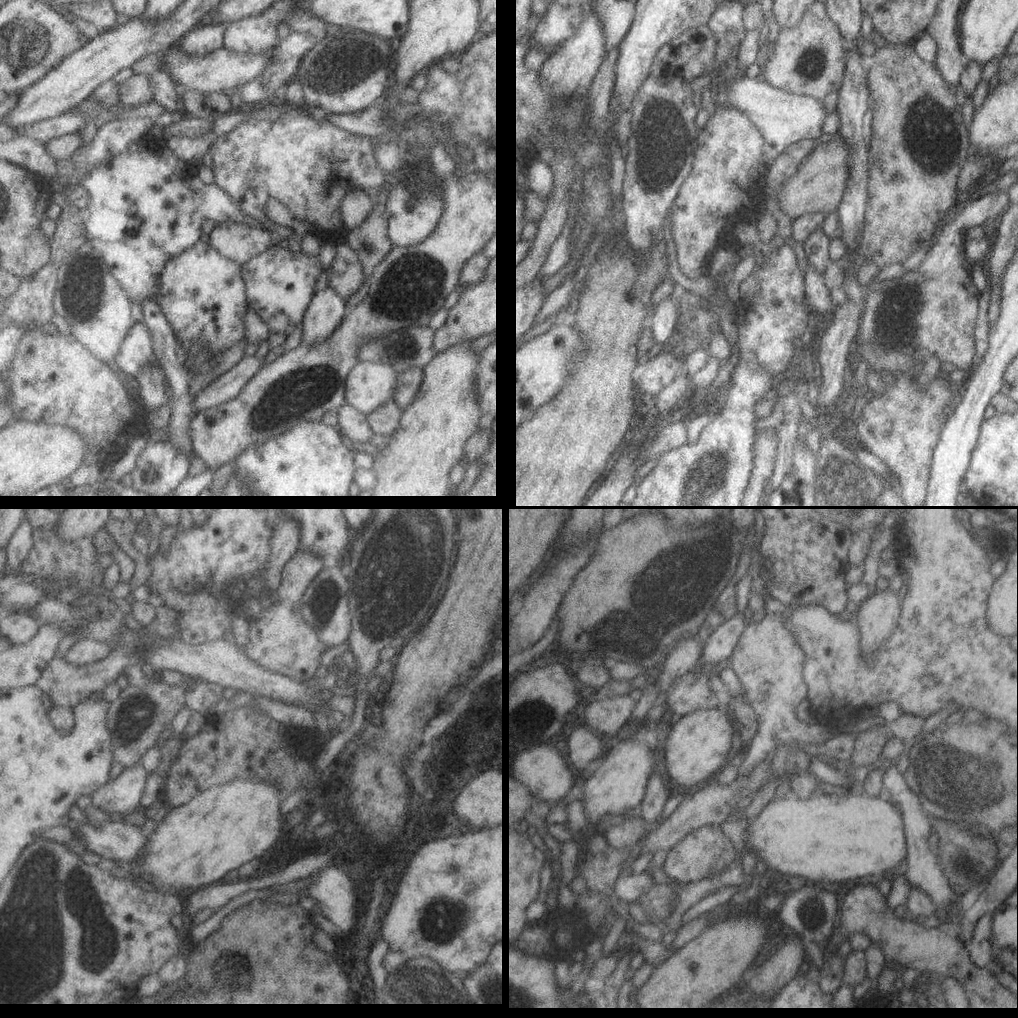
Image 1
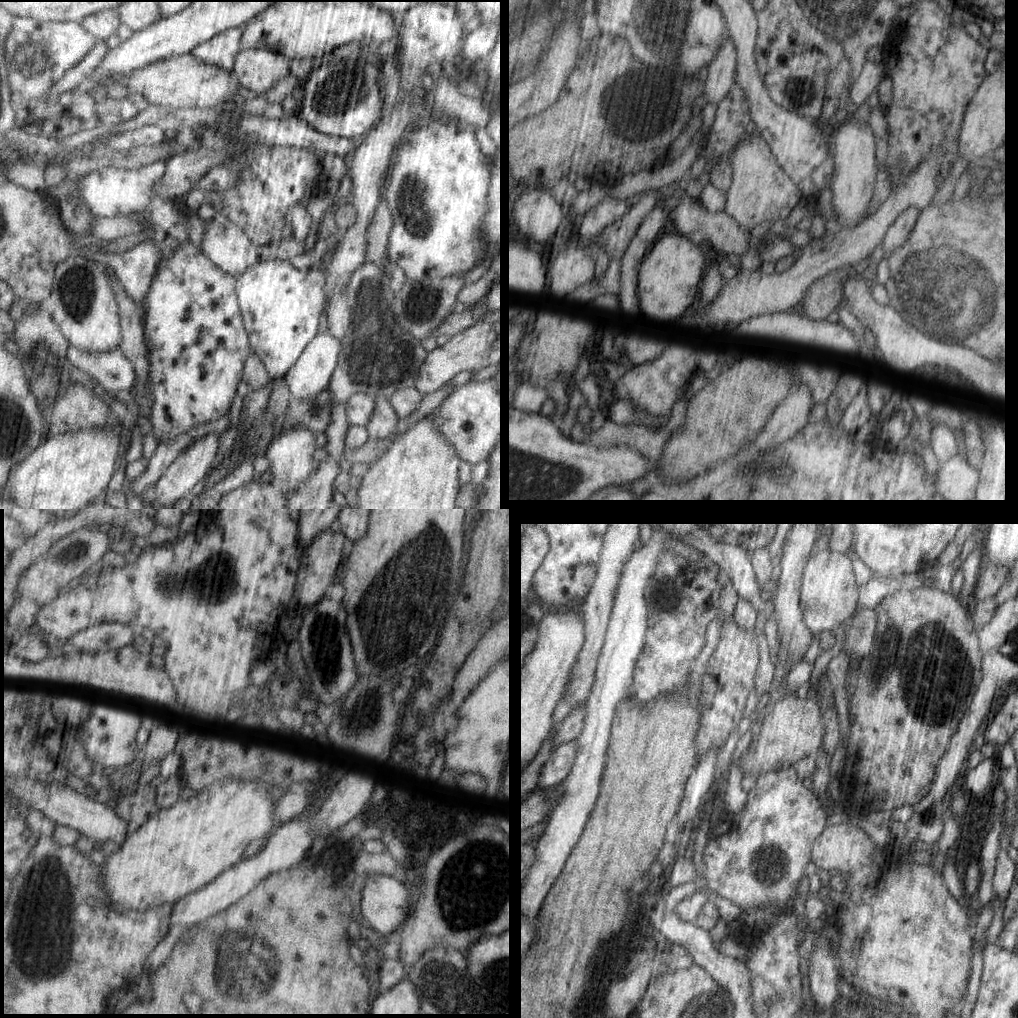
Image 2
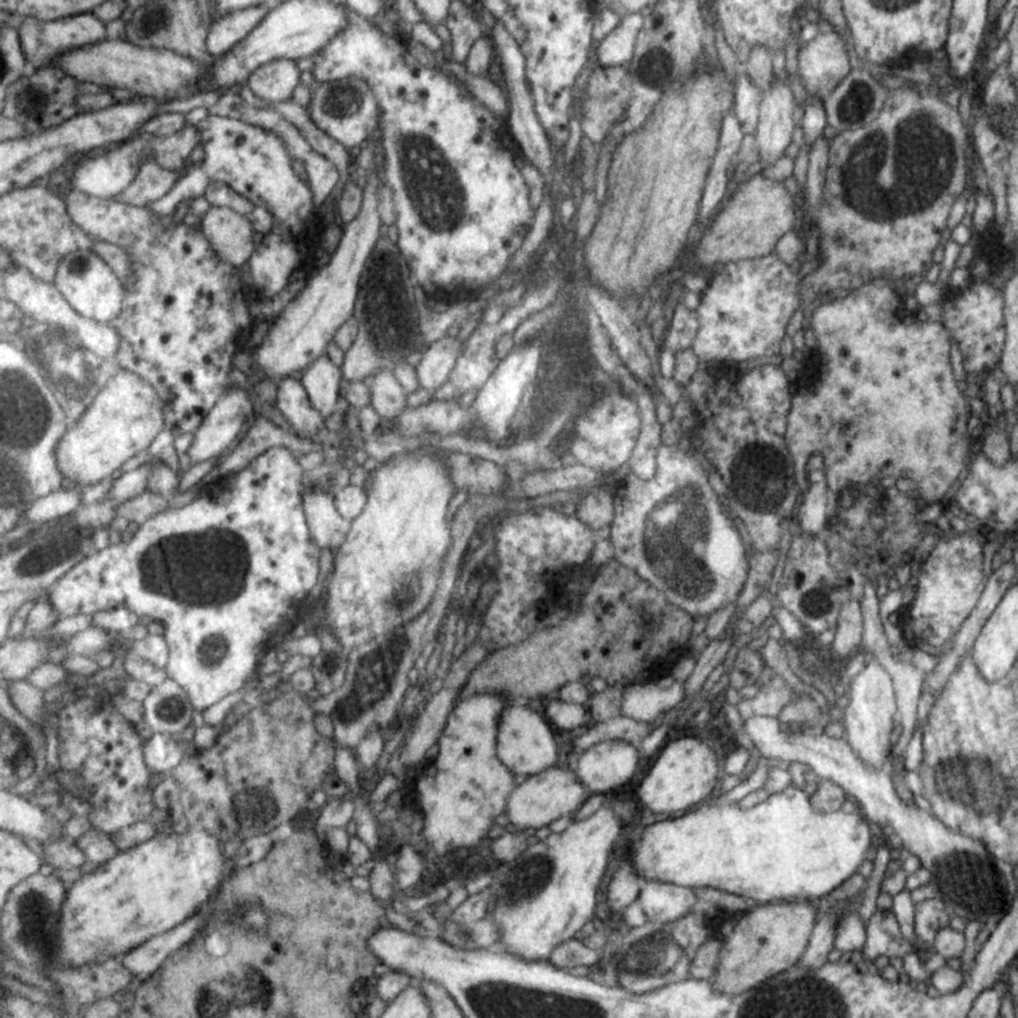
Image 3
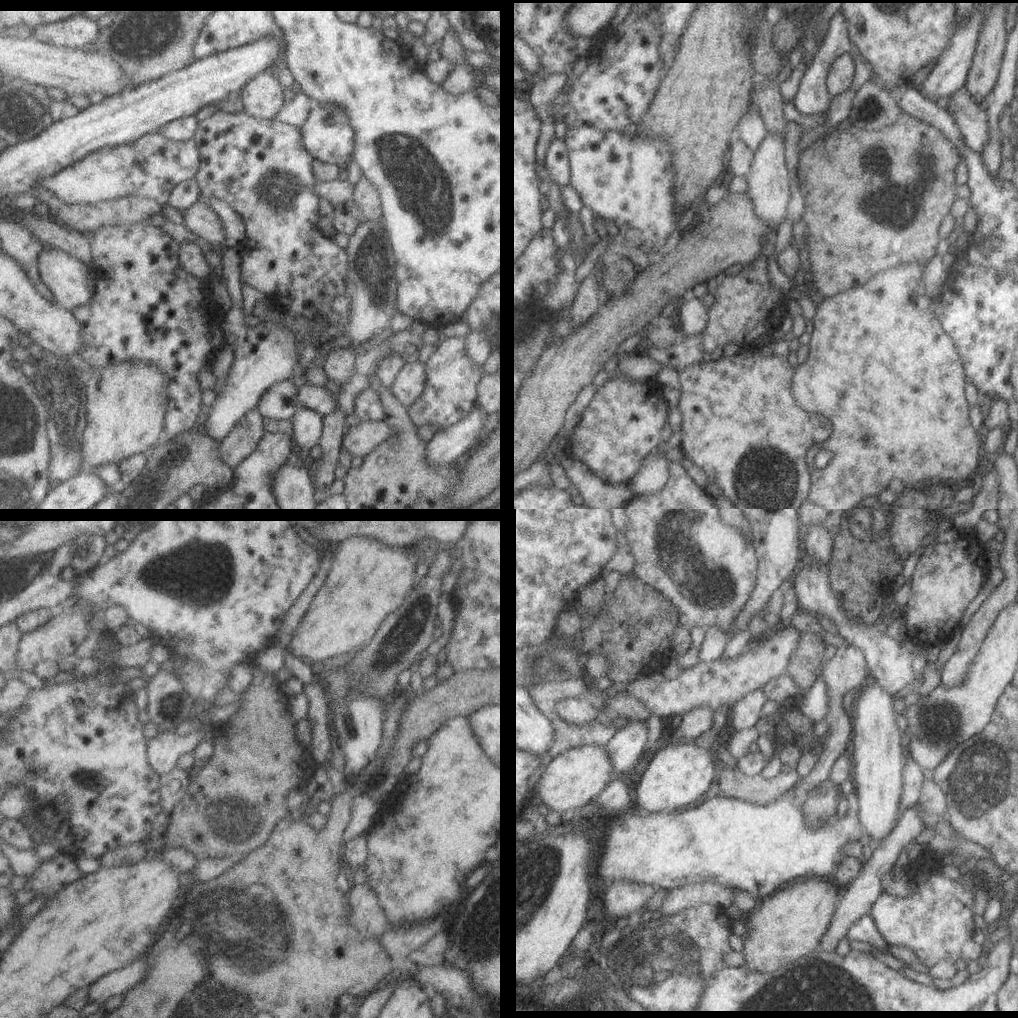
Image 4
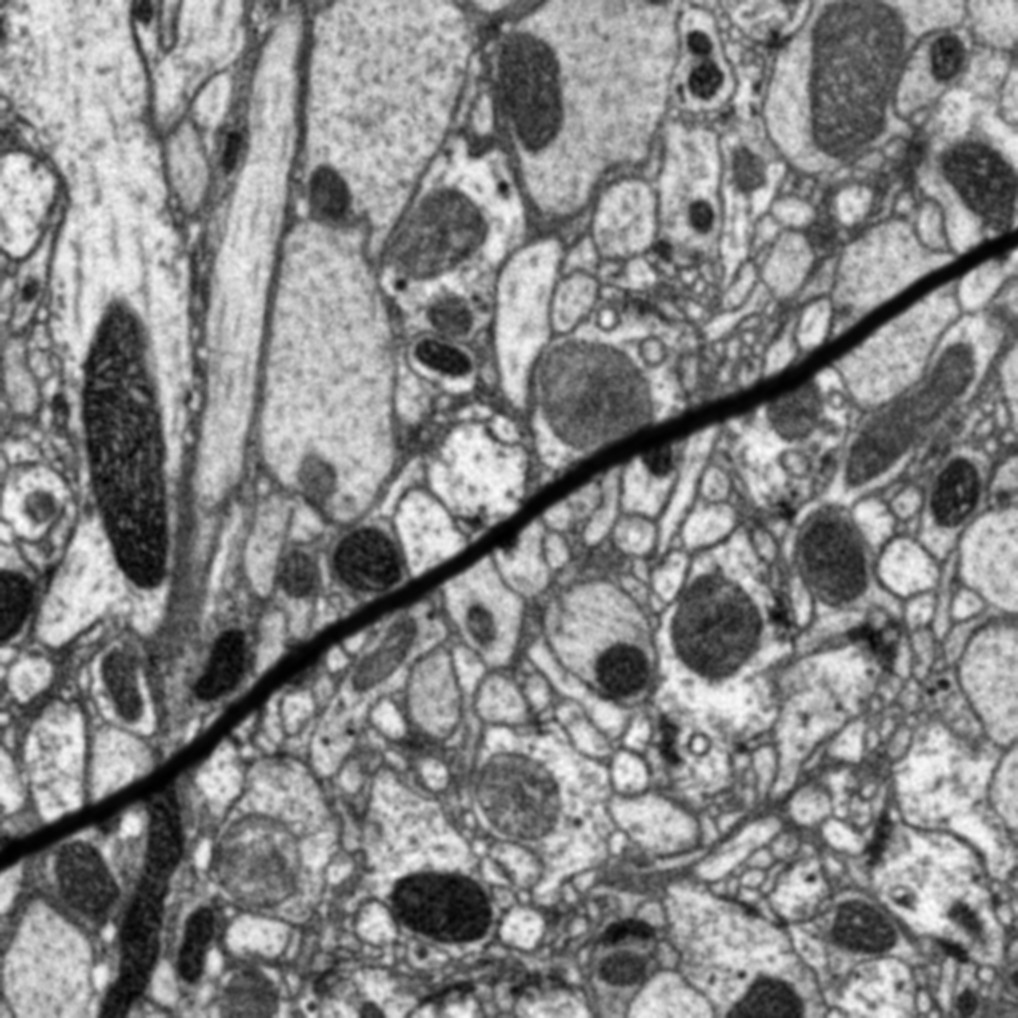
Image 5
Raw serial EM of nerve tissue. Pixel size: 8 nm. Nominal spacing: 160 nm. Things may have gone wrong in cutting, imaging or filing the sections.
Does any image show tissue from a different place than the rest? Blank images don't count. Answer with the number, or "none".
5

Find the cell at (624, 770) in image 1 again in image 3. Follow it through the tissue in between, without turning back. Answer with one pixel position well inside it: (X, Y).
(547, 895)

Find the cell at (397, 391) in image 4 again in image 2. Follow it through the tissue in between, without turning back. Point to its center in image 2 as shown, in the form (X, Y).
(484, 345)

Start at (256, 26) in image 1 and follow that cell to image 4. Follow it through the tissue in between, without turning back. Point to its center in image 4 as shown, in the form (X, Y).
(264, 99)

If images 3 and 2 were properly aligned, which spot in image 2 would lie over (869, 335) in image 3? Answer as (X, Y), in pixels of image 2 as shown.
(880, 863)

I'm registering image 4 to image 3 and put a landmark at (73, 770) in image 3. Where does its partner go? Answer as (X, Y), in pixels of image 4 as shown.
(63, 781)

